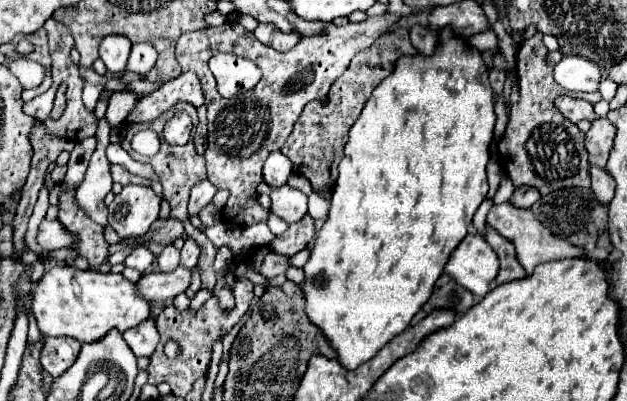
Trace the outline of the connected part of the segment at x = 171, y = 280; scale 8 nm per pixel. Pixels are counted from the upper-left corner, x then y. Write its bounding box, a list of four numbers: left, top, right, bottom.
[135,266,191,302]

